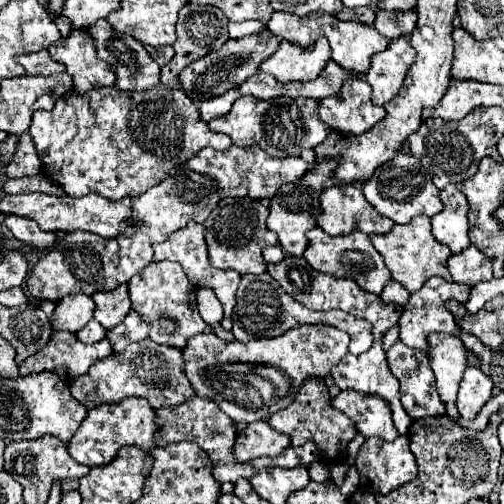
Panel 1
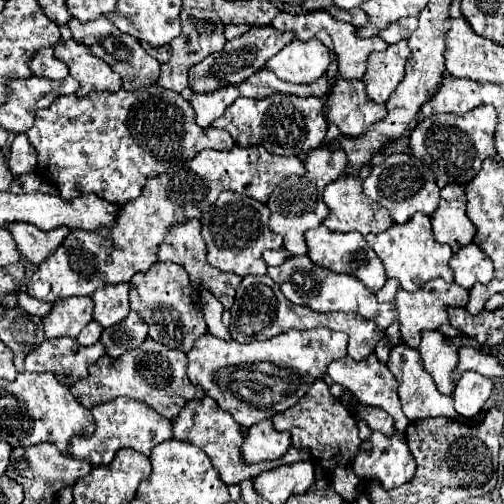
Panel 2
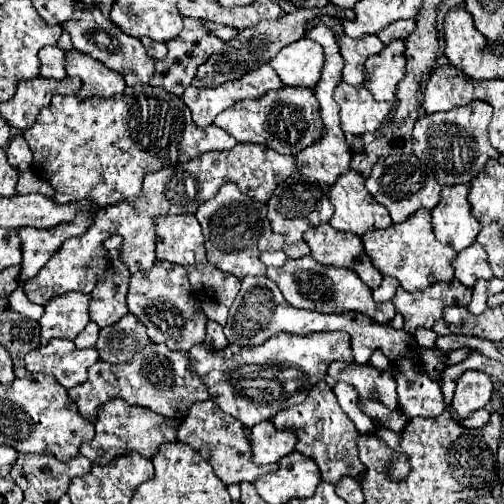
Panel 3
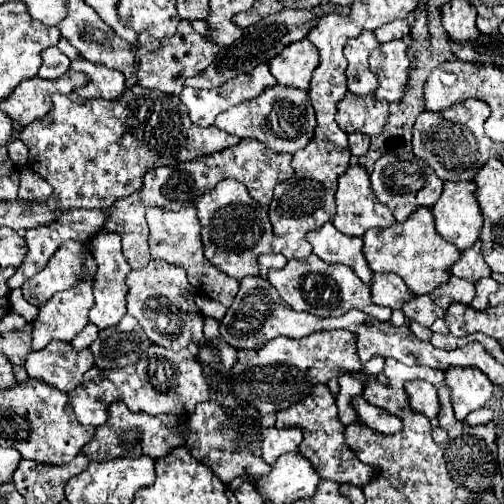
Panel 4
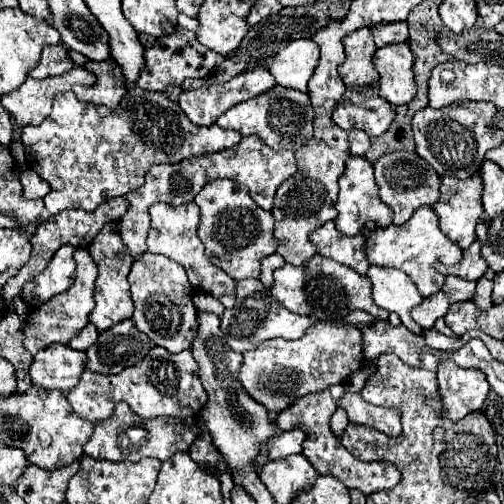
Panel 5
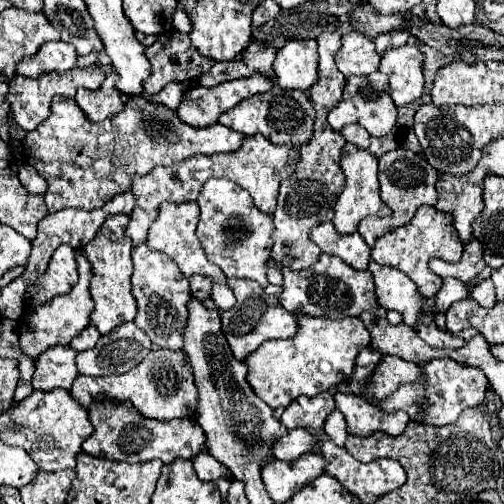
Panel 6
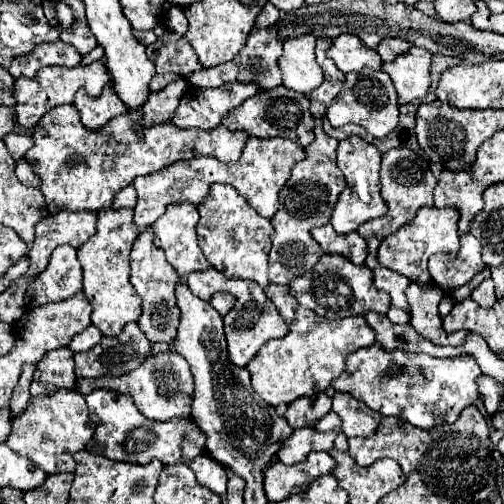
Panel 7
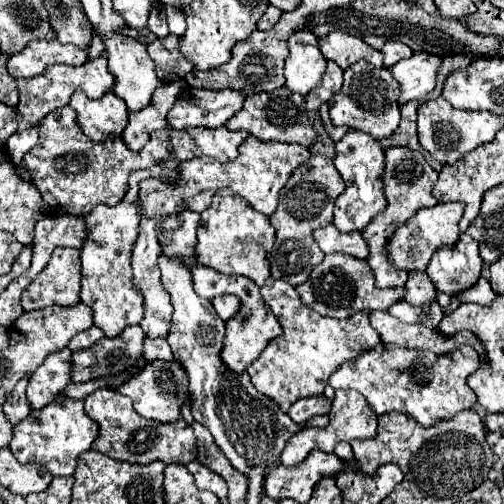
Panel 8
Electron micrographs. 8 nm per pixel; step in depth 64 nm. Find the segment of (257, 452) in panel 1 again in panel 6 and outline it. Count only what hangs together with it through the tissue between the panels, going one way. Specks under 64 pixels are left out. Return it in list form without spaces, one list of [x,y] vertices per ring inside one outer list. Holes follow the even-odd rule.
[[[296,428],[274,444],[274,458],[290,462],[290,460],[298,460],[306,452],[312,452],[314,448],[316,448],[316,440],[312,440],[312,434],[308,430]]]

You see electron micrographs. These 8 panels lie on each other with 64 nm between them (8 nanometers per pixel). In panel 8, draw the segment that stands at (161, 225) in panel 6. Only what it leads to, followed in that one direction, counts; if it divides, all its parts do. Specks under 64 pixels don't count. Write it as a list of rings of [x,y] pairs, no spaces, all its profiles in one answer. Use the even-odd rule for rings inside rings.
[[[184,210],[178,214],[178,218],[182,220],[182,226],[178,230],[162,232],[158,236],[158,242],[166,256],[170,256],[170,258],[180,256],[184,260],[184,264],[188,268],[192,268],[198,264],[196,256],[194,256],[194,246],[196,246],[196,228],[198,228],[200,214]],[[222,295],[218,296],[218,298],[214,298],[212,300],[212,304],[214,304],[214,310],[216,310],[216,314],[224,320],[224,322],[228,322],[232,316],[236,316],[236,312],[240,310],[240,299],[235,295]]]

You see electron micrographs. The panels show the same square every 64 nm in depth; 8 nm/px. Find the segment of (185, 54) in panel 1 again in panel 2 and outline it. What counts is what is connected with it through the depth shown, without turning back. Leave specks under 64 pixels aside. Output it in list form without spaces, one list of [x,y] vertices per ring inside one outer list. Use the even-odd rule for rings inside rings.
[[[184,8],[182,14],[180,14],[180,20],[182,20],[182,34],[172,40],[170,48],[172,48],[172,56],[168,62],[160,64],[160,76],[156,80],[158,86],[164,86],[172,92],[182,92],[188,88],[188,70],[198,64],[200,60],[204,60],[208,54],[212,52],[220,52],[226,44],[226,38],[224,38],[224,24],[218,20],[218,16],[210,10],[198,10],[198,8]]]

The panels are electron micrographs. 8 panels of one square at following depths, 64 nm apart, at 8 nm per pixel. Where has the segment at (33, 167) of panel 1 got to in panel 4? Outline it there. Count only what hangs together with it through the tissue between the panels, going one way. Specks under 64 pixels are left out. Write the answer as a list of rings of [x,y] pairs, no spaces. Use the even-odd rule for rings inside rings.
[[[12,140],[12,142],[8,144],[8,154],[10,154],[10,160],[12,160],[18,168],[22,168],[22,166],[28,164],[28,148],[24,146],[22,140]]]

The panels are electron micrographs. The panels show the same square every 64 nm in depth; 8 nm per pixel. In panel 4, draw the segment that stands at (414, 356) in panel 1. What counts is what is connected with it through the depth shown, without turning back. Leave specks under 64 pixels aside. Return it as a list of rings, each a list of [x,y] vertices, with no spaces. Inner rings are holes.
[[[414,380],[406,384],[406,392],[410,396],[410,404],[414,410],[426,414],[428,418],[432,418],[434,426],[436,426],[436,414],[438,414],[438,398],[436,398],[436,388],[428,382],[422,380]]]

